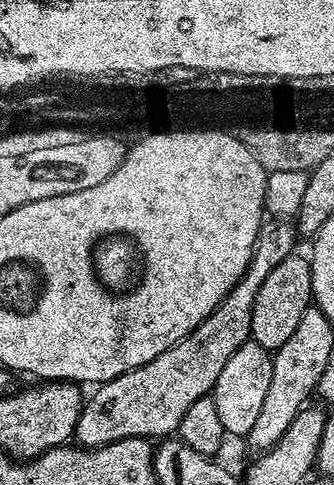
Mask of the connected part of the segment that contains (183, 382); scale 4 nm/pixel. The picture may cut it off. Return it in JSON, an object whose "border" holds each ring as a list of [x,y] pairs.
{"border":[[[264,220],[257,231],[247,270],[229,295],[221,299],[216,309],[188,337],[161,351],[157,359],[149,359],[149,363],[125,371],[125,375],[102,382],[96,388],[99,390],[84,400],[74,436],[80,446],[96,449],[130,437],[167,439],[178,430],[181,419],[185,419],[185,411],[189,411],[197,399],[214,390],[217,378],[221,376],[225,363],[229,363],[233,351],[251,340],[253,299],[257,299],[261,283],[265,283],[269,271],[273,271],[281,259],[296,252],[297,229],[287,221],[290,220]]]}

